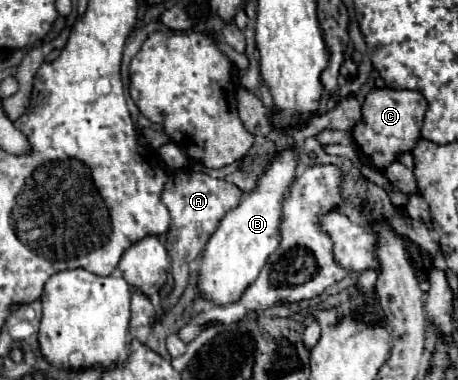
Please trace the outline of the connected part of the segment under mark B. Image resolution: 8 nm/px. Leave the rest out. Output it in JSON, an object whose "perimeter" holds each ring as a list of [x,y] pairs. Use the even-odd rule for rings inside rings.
{"perimeter":[[[285,148],[271,160],[257,186],[245,196],[237,208],[229,210],[221,220],[215,234],[209,238],[203,264],[199,268],[199,290],[205,298],[215,300],[219,306],[237,302],[245,288],[257,278],[267,258],[281,244],[281,222],[283,222],[283,200],[297,180],[297,154],[293,148]]]}

